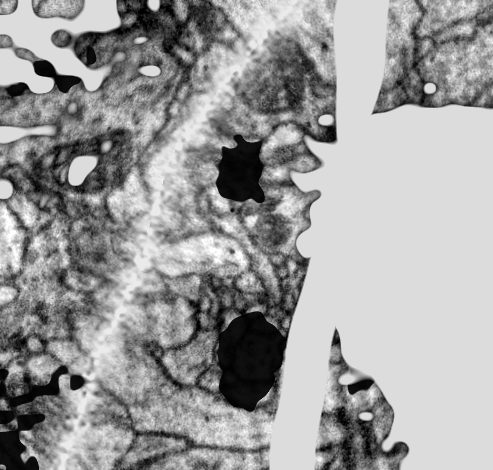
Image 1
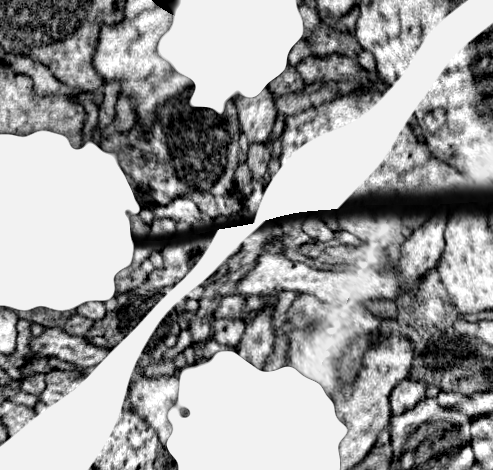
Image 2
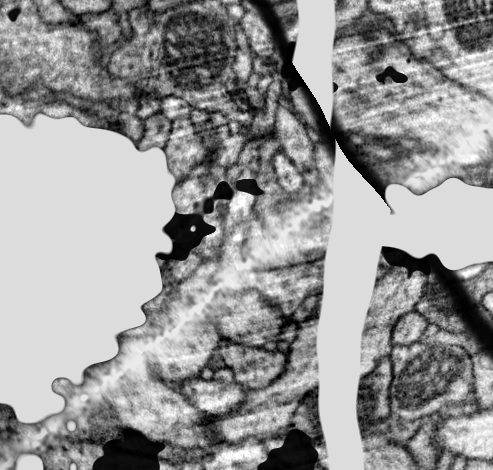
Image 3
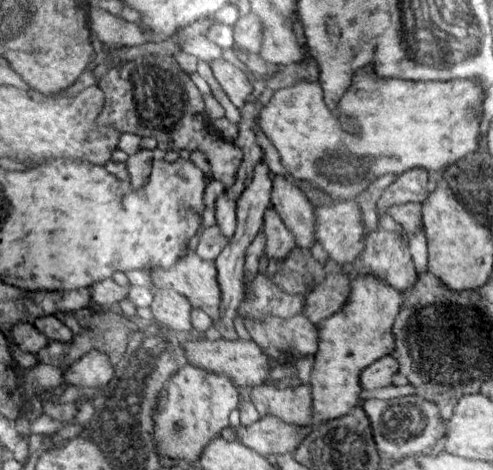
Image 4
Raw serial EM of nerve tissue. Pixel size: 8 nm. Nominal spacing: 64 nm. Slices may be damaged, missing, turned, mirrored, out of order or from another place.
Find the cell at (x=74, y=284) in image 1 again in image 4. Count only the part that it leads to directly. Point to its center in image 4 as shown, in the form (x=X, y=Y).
(x=326, y=300)

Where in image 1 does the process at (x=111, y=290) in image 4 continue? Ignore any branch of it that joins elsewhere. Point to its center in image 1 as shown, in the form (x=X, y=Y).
(x=279, y=227)

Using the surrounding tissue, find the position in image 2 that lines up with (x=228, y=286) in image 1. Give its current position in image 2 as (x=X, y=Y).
(x=259, y=307)

